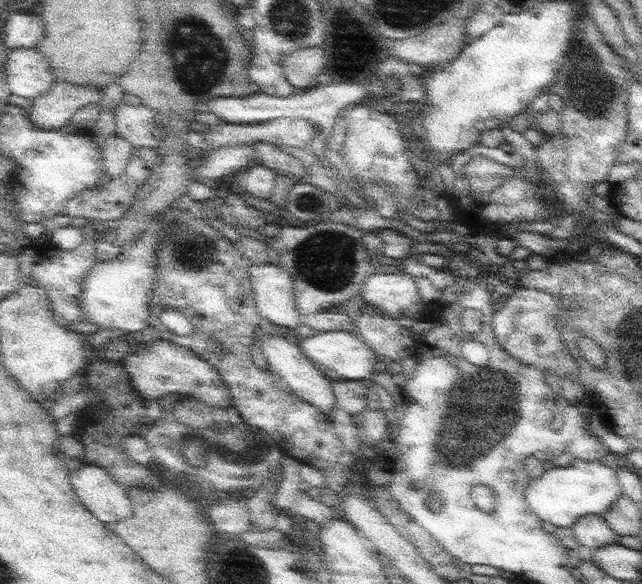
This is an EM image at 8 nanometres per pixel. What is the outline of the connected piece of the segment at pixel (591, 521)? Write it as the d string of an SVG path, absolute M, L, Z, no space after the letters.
M602 514L584 515L571 528L577 542L581 546L588 546L591 549L605 547L618 542L618 536L616 536L609 522Z

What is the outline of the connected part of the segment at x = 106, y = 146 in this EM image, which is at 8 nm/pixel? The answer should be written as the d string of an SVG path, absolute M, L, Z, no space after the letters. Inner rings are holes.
M120 133L101 142L106 179L117 179L127 170L133 151L133 144Z

